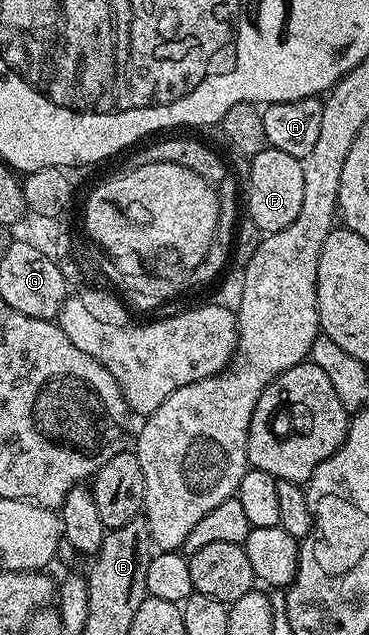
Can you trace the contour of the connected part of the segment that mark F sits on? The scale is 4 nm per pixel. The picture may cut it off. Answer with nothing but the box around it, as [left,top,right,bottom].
[243,146,303,234]

